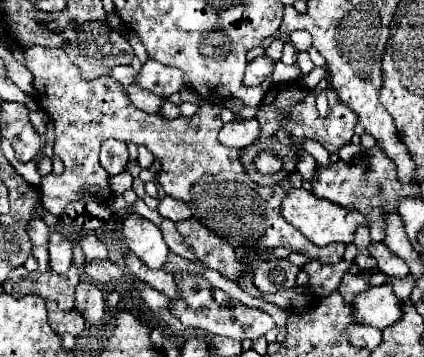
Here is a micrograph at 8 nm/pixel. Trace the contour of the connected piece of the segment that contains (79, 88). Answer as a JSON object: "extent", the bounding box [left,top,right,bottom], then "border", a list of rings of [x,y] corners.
{"extent":[18,47,346,263],"border":[[[20,47],[18,51],[22,53],[28,71],[34,75],[34,99],[44,111],[48,111],[52,123],[54,123],[54,157],[58,157],[64,163],[64,173],[48,173],[42,177],[39,185],[41,203],[44,208],[55,216],[61,216],[70,201],[88,201],[96,193],[100,193],[100,203],[106,203],[106,199],[112,197],[110,193],[110,177],[108,171],[100,165],[98,161],[98,151],[104,139],[114,138],[124,143],[136,143],[152,149],[152,155],[162,163],[160,171],[160,187],[164,189],[166,195],[182,199],[190,205],[192,215],[206,225],[212,233],[228,241],[232,247],[244,247],[244,245],[260,245],[260,249],[274,249],[274,247],[286,247],[290,251],[300,251],[308,253],[312,259],[320,263],[338,263],[344,257],[346,245],[328,245],[328,247],[316,247],[306,241],[306,237],[294,229],[282,215],[280,215],[280,201],[284,195],[292,189],[290,179],[280,181],[278,185],[272,187],[260,187],[252,181],[248,181],[248,175],[244,173],[240,165],[240,151],[238,149],[228,149],[218,141],[218,131],[222,129],[222,119],[220,118],[221,106],[213,101],[205,101],[202,109],[192,115],[192,117],[178,117],[178,119],[164,119],[164,117],[152,117],[148,113],[139,110],[132,105],[128,91],[114,81],[108,75],[102,75],[98,79],[86,81],[80,77],[80,69],[68,59],[64,49],[50,49],[50,47]]]}

